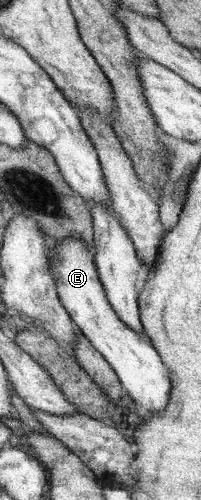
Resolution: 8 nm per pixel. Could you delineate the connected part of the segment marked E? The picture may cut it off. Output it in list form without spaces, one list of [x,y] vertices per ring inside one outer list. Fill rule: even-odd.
[[[76,237],[64,241],[63,244],[57,244],[54,251],[50,251],[52,272],[57,281],[62,305],[66,306],[83,334],[114,368],[129,396],[152,413],[164,411],[173,391],[169,365],[166,365],[161,353],[154,347],[153,341],[145,331],[140,333],[122,321],[110,303],[94,256],[86,247],[86,243]]]

